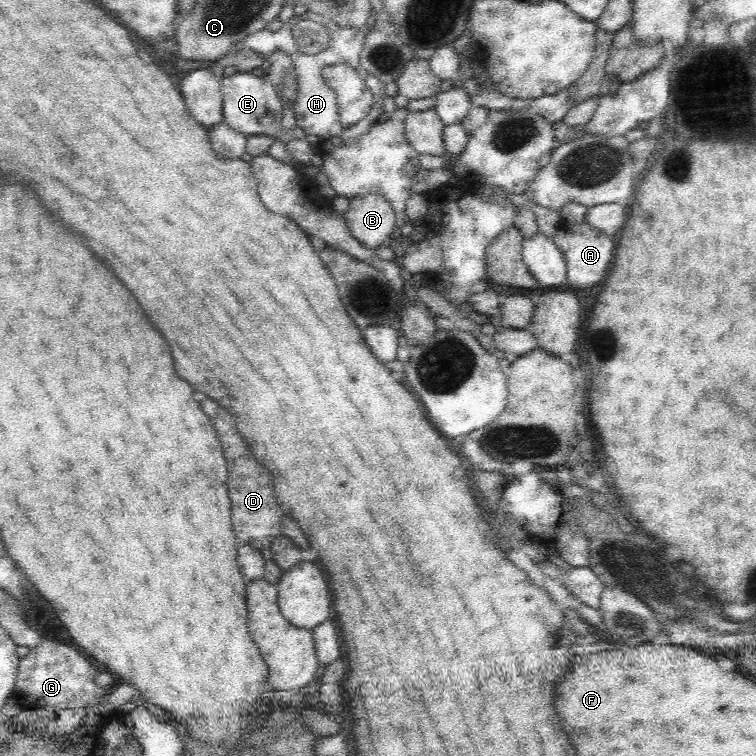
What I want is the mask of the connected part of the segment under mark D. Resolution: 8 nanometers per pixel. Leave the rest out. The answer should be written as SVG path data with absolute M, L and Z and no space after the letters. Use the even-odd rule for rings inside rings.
M206 398L202 402L204 412L214 420L216 432L220 436L220 442L224 446L224 454L228 460L228 492L232 503L232 524L235 535L241 541L247 542L250 546L268 553L271 542L278 536L282 535L282 510L276 502L274 496L274 486L272 486L272 476L266 474L266 468L256 462L252 450L242 442L234 420L230 414L218 406L214 400ZM262 474L262 478L260 478Z

